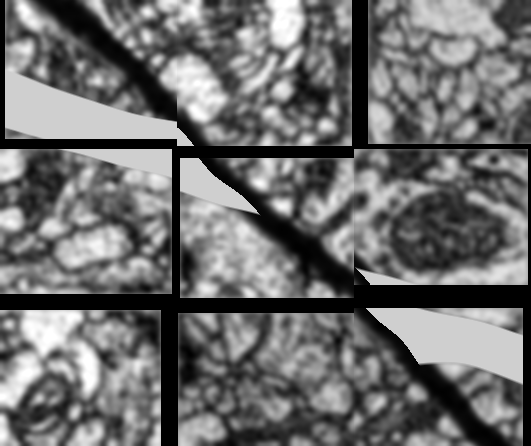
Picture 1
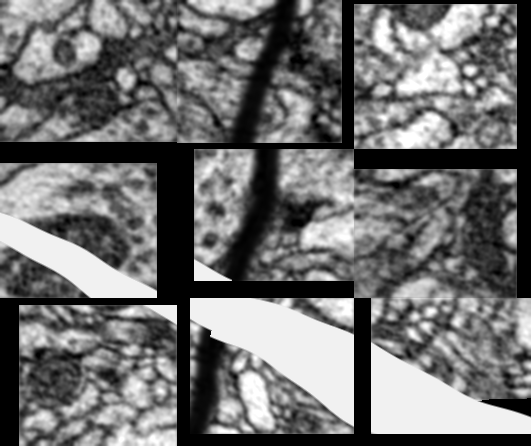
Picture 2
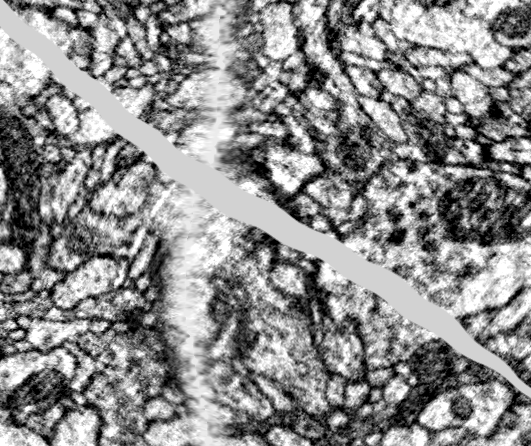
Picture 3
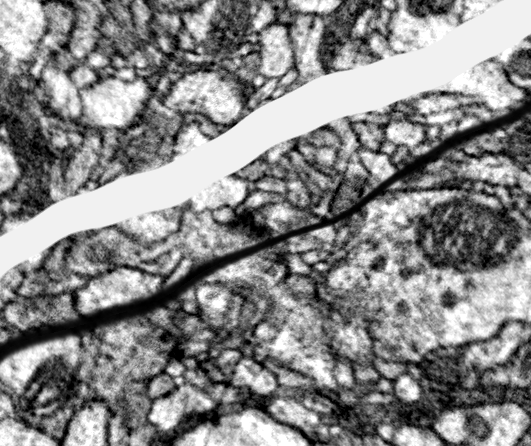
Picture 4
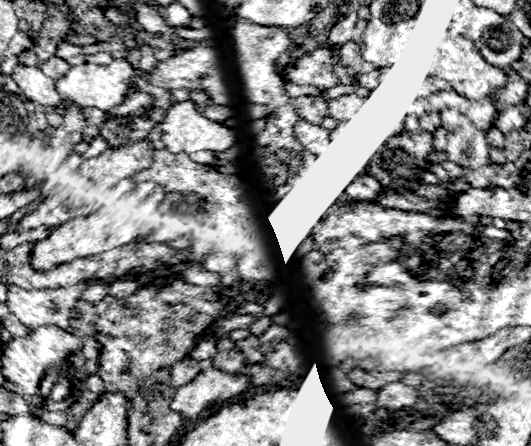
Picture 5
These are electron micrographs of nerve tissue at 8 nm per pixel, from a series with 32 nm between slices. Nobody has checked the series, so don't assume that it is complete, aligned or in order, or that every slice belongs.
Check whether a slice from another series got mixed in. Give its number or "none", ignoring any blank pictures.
none

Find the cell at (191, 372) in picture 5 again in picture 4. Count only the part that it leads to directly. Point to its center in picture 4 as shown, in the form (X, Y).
(162, 385)

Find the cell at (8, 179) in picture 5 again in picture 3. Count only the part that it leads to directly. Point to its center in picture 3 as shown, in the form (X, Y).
(0, 230)

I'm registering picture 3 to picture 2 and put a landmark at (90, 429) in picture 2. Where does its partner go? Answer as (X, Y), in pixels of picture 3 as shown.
(521, 69)

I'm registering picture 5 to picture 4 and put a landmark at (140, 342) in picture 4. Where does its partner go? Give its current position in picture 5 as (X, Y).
(157, 328)

